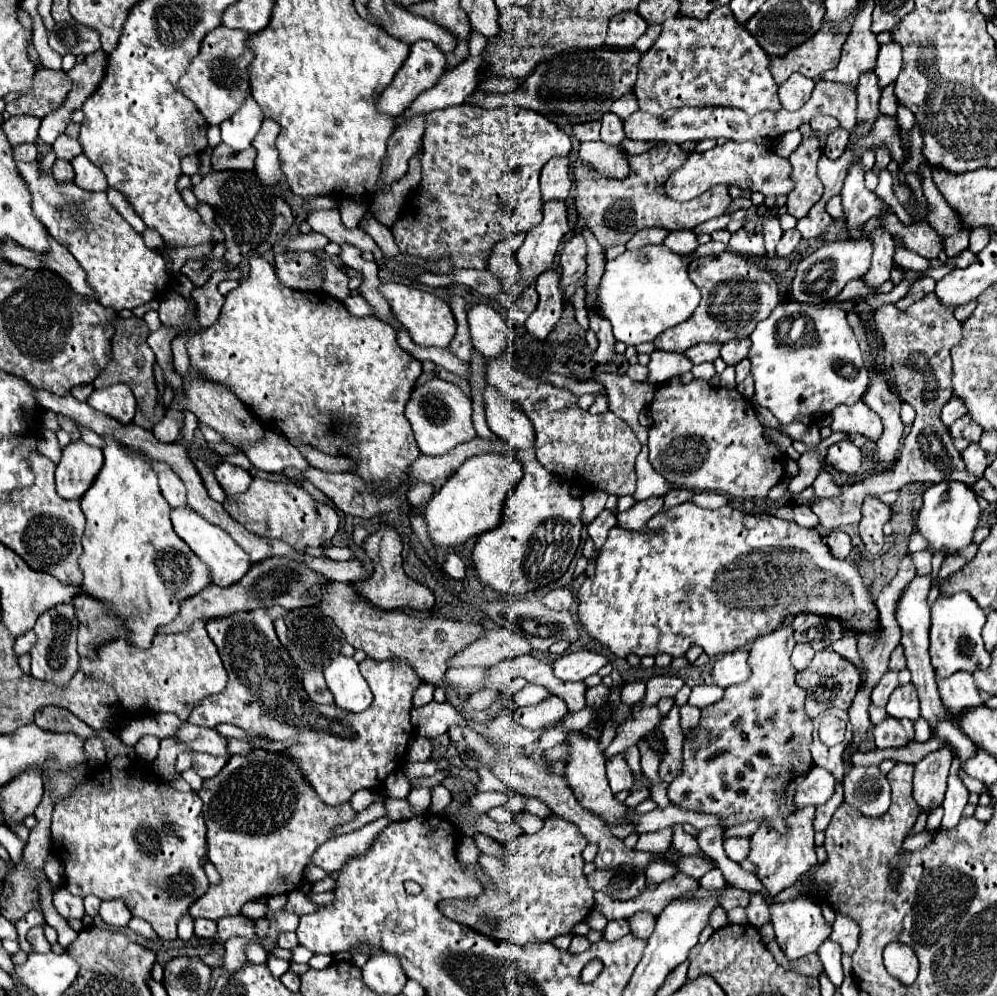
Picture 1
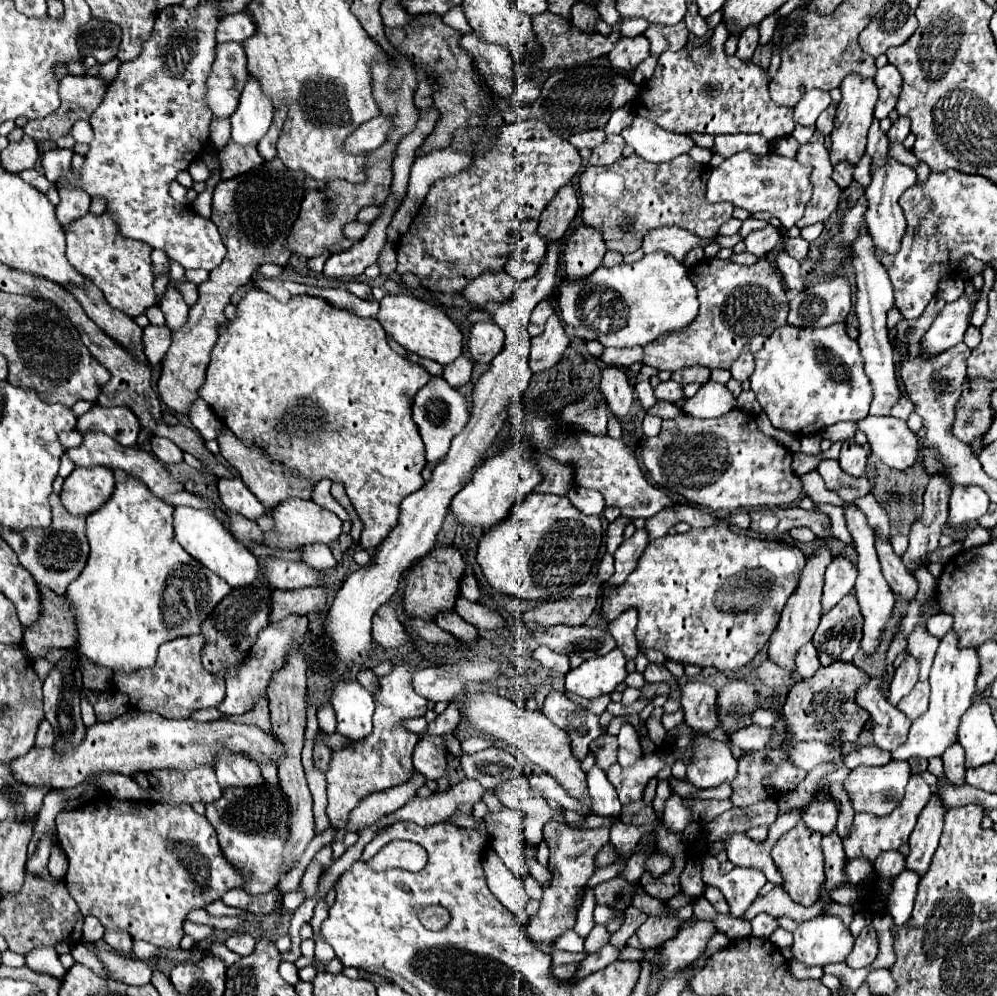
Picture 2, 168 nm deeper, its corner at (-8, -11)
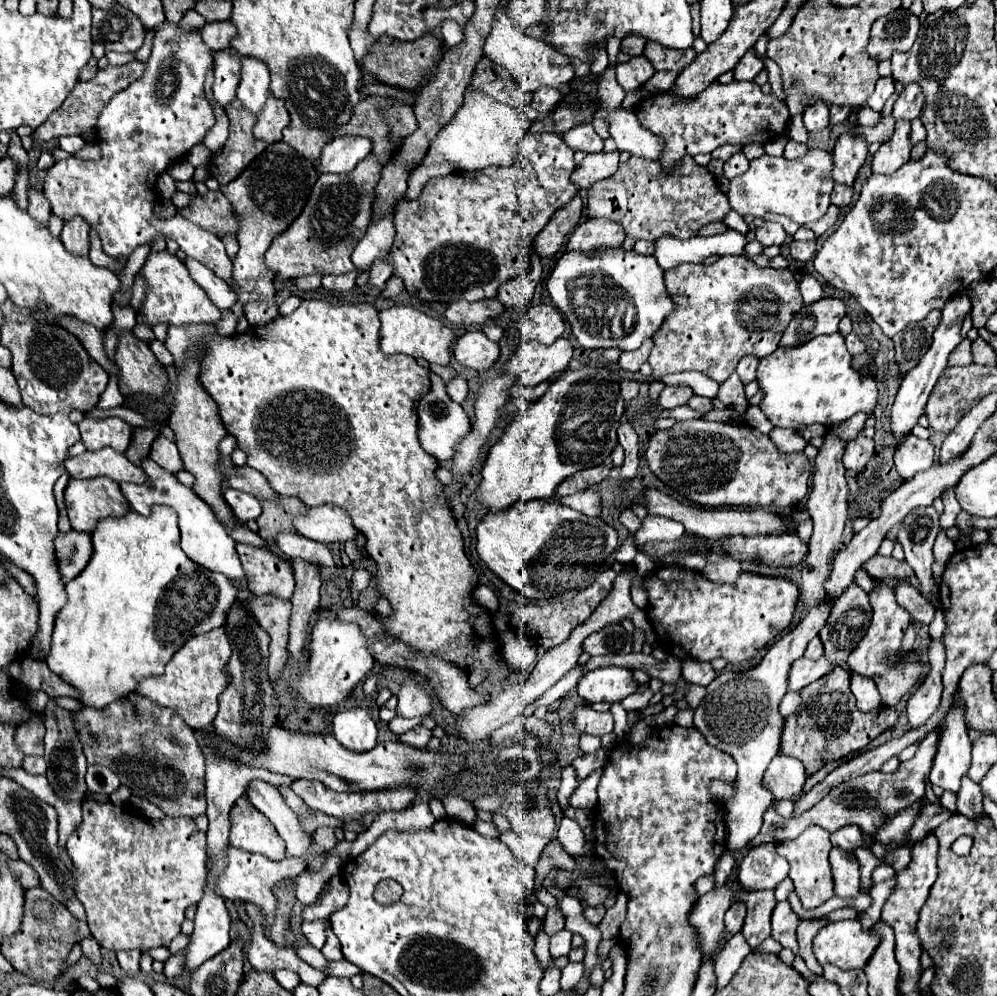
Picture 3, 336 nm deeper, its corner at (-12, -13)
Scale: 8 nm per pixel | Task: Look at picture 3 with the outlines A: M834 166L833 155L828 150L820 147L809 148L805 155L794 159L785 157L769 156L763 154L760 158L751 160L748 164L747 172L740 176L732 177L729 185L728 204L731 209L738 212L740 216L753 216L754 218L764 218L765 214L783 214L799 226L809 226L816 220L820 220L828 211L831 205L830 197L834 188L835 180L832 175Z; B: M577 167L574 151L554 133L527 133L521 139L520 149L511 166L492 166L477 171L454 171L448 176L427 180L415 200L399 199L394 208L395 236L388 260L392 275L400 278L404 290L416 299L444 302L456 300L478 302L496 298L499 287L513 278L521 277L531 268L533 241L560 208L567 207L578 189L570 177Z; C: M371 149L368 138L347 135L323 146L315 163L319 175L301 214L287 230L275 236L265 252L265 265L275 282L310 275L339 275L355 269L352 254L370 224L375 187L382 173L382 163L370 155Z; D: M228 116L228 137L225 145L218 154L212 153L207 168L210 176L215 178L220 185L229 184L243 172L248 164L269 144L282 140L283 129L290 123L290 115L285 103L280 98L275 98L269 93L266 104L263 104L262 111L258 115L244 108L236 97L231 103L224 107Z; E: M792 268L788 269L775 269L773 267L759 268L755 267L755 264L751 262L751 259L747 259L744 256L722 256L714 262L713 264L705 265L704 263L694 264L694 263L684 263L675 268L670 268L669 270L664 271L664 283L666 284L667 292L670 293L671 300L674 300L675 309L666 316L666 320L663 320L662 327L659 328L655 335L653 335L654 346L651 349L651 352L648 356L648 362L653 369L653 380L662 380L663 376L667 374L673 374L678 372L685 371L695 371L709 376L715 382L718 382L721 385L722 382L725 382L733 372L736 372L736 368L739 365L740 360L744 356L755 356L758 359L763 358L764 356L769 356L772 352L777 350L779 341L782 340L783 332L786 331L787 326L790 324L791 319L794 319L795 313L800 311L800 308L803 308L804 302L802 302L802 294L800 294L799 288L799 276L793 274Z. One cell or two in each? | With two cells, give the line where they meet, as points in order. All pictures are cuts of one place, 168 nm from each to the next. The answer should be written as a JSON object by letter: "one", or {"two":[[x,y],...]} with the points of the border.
{"A":"one","B":"one","C":{"two":[[369,155],[346,174],[329,172],[319,174]]},"D":{"two":[[256,115],[256,121],[252,125],[251,131],[257,139],[268,144]]},"E":"one"}

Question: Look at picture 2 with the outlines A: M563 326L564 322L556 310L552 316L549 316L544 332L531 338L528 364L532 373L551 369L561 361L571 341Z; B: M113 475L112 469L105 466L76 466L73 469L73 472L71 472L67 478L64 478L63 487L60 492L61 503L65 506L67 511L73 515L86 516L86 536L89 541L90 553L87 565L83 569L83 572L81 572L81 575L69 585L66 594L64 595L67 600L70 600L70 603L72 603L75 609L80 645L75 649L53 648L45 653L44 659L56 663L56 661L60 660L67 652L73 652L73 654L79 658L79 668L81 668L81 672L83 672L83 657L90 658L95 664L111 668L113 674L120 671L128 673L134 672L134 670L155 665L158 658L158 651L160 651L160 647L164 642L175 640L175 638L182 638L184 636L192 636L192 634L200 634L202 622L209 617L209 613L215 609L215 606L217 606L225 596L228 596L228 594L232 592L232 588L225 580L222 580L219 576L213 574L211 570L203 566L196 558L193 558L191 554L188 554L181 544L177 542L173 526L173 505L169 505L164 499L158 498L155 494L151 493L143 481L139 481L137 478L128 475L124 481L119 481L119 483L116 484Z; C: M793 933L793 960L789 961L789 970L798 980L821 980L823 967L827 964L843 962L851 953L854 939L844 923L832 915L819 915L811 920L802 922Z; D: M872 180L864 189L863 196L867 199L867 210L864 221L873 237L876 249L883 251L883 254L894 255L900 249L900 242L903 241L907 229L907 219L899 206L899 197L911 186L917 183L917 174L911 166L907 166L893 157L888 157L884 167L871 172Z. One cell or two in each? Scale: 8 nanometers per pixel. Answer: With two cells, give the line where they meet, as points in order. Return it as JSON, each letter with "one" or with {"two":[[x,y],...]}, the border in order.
{"A":"one","B":{"two":[[116,484],[102,506],[89,513],[86,517]]},"C":{"two":[[793,959],[800,961],[804,965],[822,967]]},"D":"one"}

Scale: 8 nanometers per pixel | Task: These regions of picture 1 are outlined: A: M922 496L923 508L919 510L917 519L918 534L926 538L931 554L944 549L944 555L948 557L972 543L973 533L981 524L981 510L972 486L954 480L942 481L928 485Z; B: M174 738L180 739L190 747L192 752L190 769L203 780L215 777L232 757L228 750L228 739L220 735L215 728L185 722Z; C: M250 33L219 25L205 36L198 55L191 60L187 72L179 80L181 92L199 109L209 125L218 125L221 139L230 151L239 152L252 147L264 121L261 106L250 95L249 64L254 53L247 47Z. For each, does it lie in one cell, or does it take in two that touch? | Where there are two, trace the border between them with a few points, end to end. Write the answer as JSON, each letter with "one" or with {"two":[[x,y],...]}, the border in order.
{"A":"one","B":{"two":[[192,752],[203,752],[227,759]]},"C":{"two":[[249,94],[244,97],[241,104],[219,125]]}}

